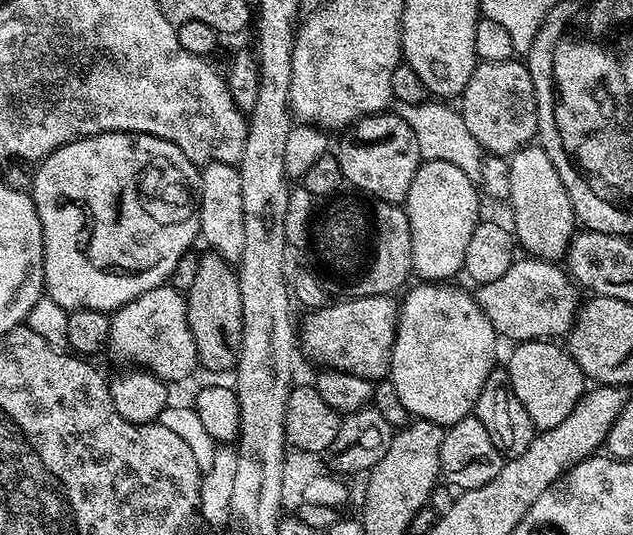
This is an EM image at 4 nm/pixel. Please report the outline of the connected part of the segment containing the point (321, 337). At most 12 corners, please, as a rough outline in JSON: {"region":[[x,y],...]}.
{"region":[[394,297],[312,309],[297,338],[316,367],[383,380]]}

